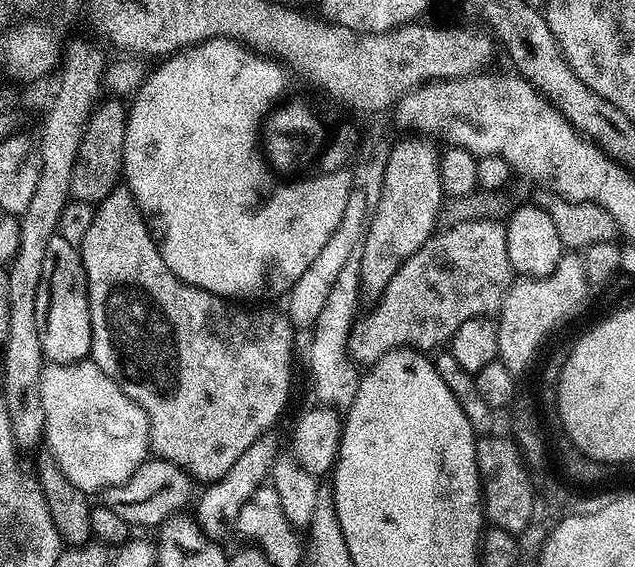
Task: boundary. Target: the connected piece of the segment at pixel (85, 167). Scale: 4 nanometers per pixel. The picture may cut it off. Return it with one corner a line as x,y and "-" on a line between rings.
105,98
93,107
92,116
88,119
88,124
84,126
84,140
74,165
74,177
70,177
72,199
86,201
93,205
101,203
115,187
121,186
124,173
128,107
123,98
111,98
108,100

